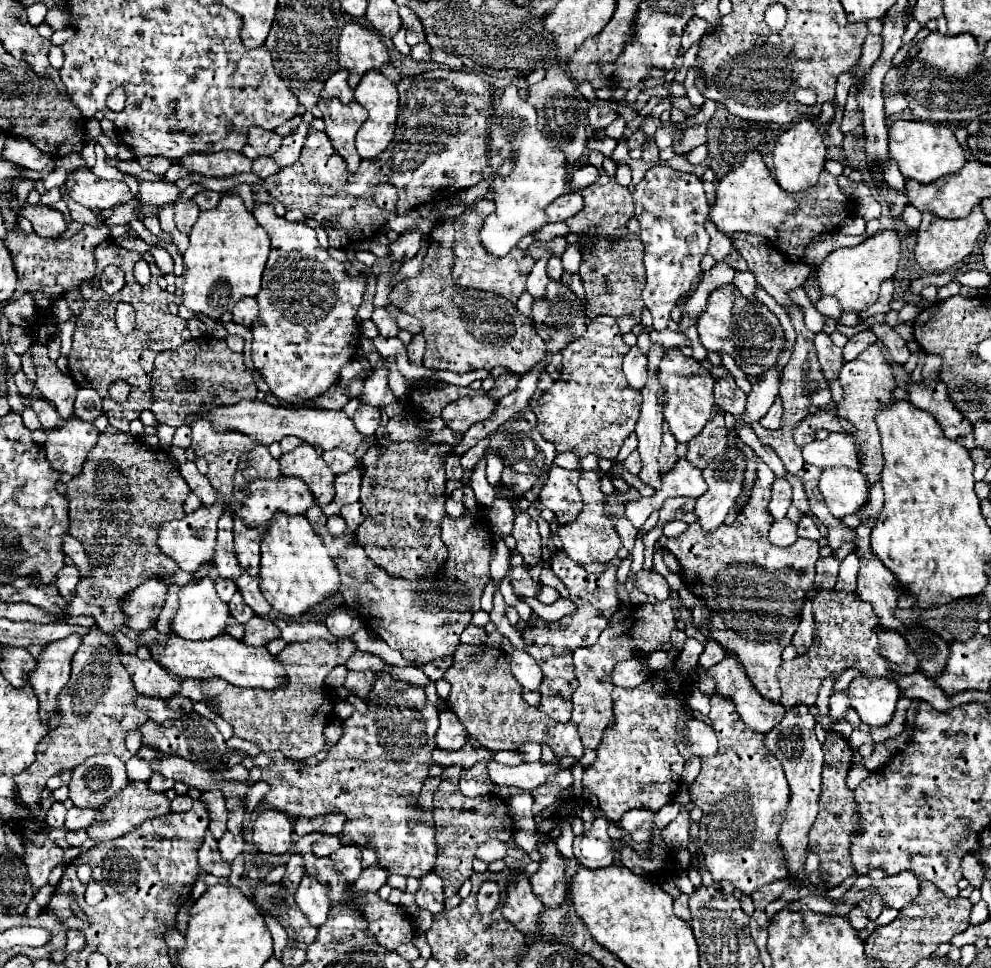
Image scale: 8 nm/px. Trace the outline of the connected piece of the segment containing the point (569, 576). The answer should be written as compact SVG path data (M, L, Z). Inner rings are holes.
M556 549L556 553L550 559L552 563L552 571L558 579L562 579L562 583L568 587L570 591L570 599L578 605L578 611L572 615L572 623L566 631L560 631L560 623L546 623L542 621L538 615L532 615L532 623L528 625L528 629L522 631L522 637L526 639L528 653L536 659L536 663L542 667L544 679L542 685L538 687L538 693L542 695L542 703L540 703L540 711L546 713L548 717L556 719L556 721L568 721L570 719L570 697L572 697L572 679L574 679L574 665L572 665L572 653L578 647L586 647L586 645L594 645L600 637L600 633L606 629L608 619L620 609L620 601L618 601L618 579L616 579L616 567L606 563L606 569L602 573L588 573L586 569L582 569L578 563L574 563L564 551Z

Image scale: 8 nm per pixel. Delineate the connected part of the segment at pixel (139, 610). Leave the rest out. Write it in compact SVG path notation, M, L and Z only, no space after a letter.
M152 577L138 585L126 599L124 599L124 613L128 613L128 627L134 631L146 631L156 627L156 621L164 609L168 595L168 585Z

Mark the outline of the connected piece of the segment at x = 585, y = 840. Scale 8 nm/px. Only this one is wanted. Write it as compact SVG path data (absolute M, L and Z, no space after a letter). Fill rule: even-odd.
M600 815L590 831L574 837L574 857L588 869L600 869L614 863L614 843L608 837L608 817Z

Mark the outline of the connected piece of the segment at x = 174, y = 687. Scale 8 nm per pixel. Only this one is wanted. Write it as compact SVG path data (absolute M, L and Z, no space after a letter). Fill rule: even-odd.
M122 655L122 665L132 677L136 691L146 697L172 697L180 689L180 679L174 679L156 661L140 661L136 655Z

